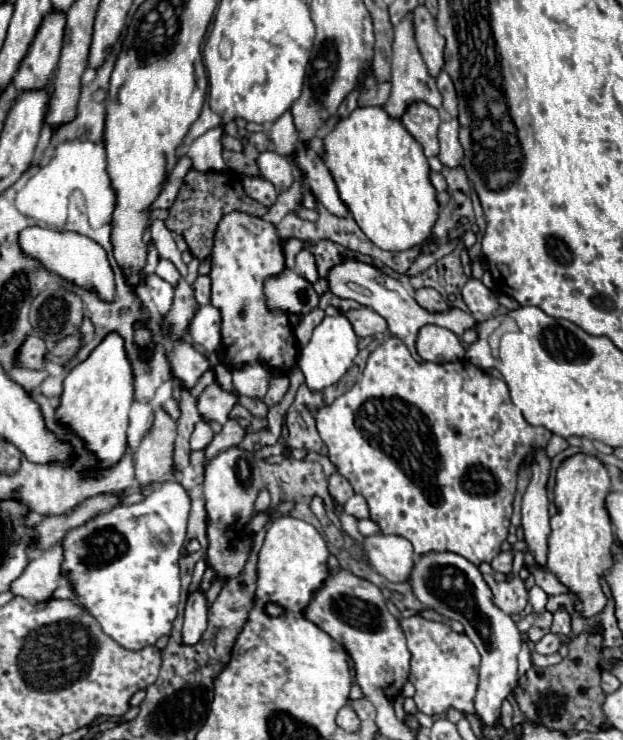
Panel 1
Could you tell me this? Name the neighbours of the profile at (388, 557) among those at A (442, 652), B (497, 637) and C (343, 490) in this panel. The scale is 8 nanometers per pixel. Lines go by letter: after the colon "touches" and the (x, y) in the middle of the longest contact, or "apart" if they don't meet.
A: apart
B: touches (411, 568)
C: apart

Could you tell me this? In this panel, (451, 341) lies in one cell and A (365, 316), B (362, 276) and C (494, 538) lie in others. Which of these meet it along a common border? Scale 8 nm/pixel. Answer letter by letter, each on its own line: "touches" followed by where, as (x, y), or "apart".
A: apart
B: touches (435, 325)
C: touches (443, 362)

